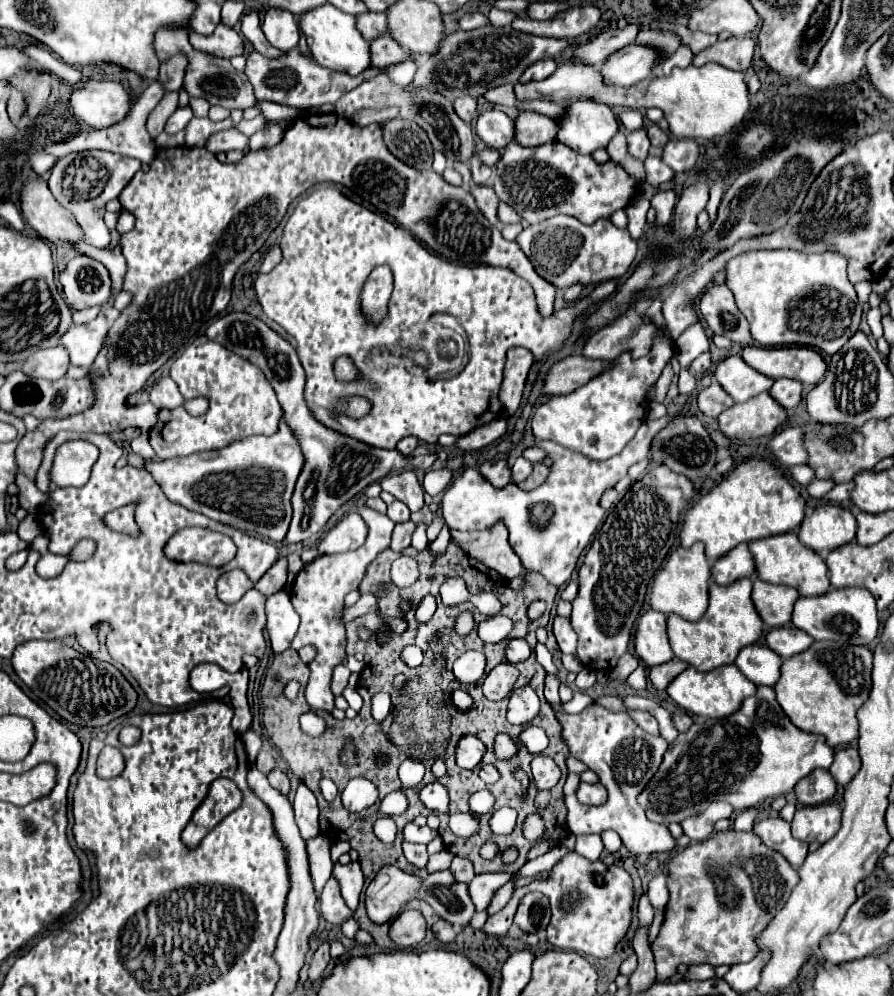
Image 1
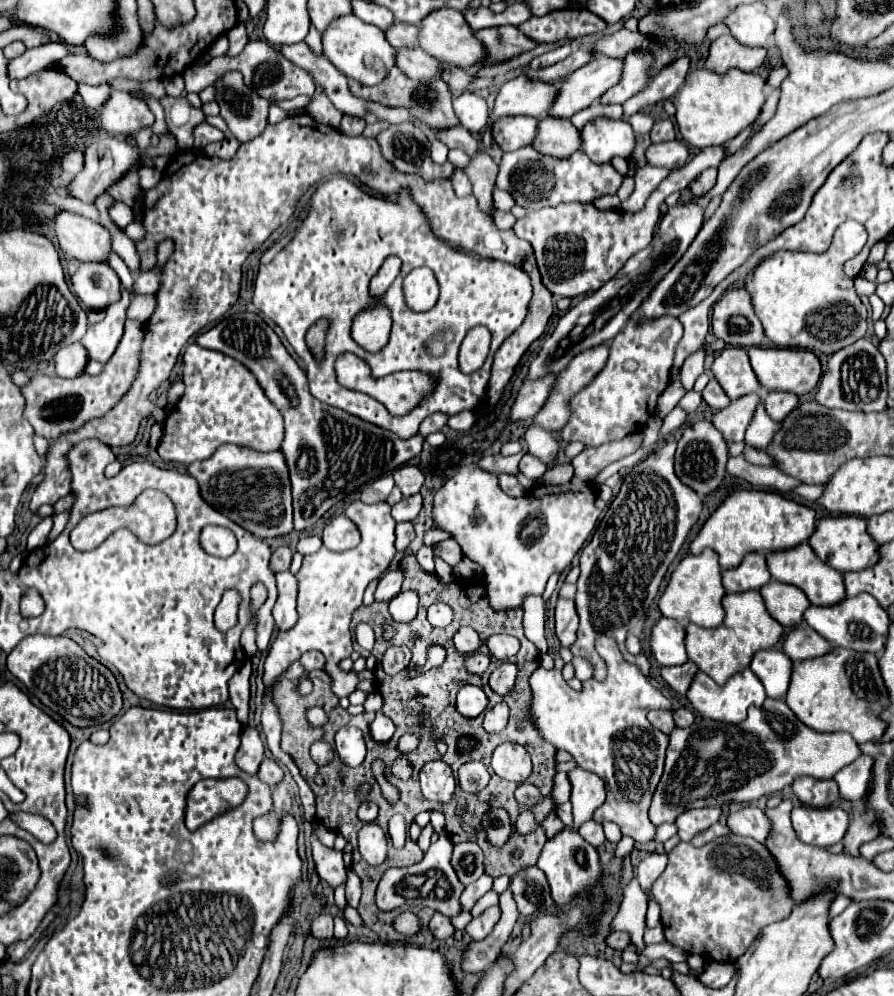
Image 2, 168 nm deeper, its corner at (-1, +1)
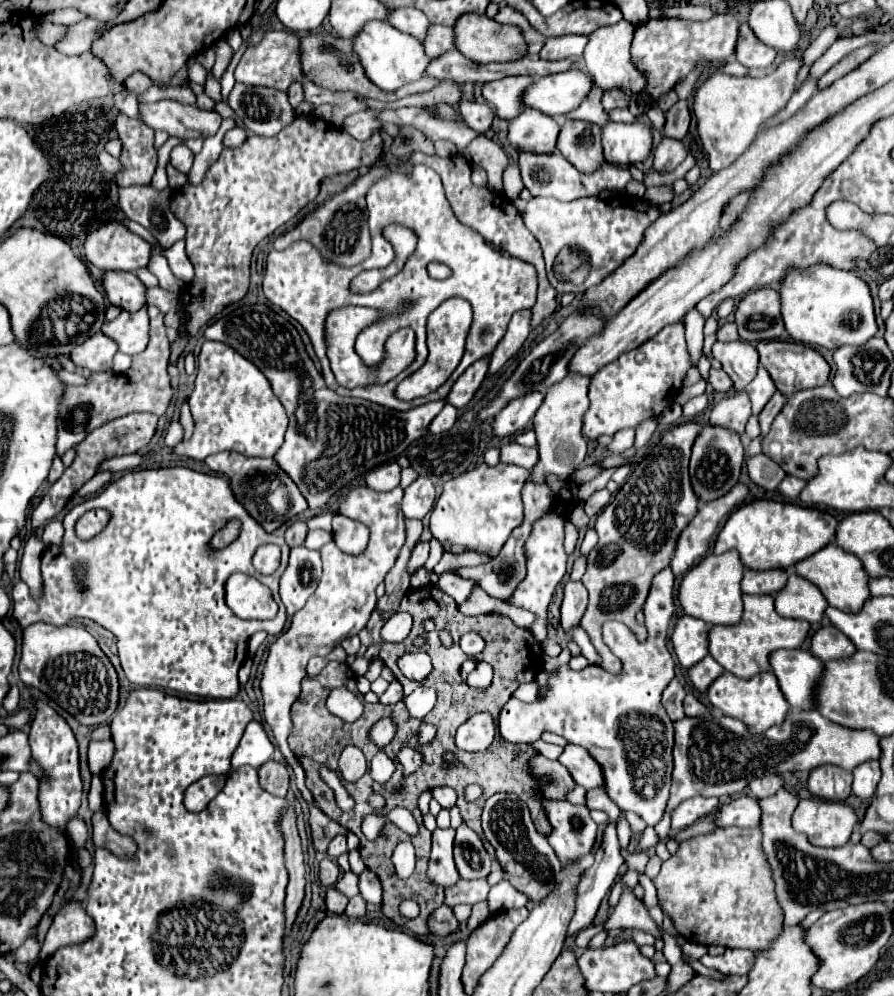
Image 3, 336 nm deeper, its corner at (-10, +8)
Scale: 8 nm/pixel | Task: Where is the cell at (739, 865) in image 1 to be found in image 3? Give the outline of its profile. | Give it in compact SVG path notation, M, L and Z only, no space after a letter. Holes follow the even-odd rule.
M724 827L710 835L696 835L680 843L678 853L662 863L658 877L654 879L658 889L660 907L672 917L676 931L692 943L700 945L722 945L728 949L766 949L782 931L782 907L776 899L772 869L762 849L762 831Z

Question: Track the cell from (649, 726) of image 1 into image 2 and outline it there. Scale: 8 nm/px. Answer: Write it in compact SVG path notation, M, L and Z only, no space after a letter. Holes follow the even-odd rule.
M651 710L651 712L649 712L649 722L651 722L655 728L659 728L661 732L669 734L669 732L675 728L671 714L673 714L673 710Z

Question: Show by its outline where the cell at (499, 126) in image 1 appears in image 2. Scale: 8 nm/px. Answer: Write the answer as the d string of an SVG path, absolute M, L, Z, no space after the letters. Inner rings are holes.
M529 116L501 118L493 126L493 138L503 152L519 150L533 144L537 136L537 126L539 126L539 120Z

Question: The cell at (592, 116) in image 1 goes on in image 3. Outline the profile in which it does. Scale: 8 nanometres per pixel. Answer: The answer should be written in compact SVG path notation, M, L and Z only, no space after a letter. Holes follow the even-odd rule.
M606 123L602 127L604 159L628 167L642 163L652 151L652 131L648 125L636 123Z

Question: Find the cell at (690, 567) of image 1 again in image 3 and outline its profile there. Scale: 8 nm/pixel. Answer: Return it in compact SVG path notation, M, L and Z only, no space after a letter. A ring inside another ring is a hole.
M734 549L722 555L706 555L698 565L694 565L682 579L678 589L678 601L686 615L698 617L708 625L734 625L742 617L742 579L744 567Z

